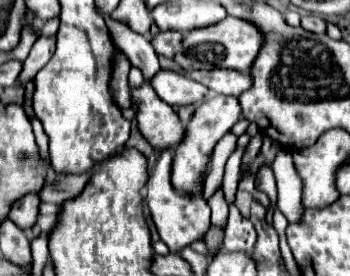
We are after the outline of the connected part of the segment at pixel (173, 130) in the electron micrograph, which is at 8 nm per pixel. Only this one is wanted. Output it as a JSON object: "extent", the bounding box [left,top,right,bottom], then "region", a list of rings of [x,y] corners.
{"extent":[132,85,186,151],"region":[[[148,85],[132,89],[132,103],[138,113],[140,133],[146,137],[146,141],[156,151],[164,151],[168,147],[176,149],[186,133],[178,113],[168,103],[160,101],[160,97],[156,97]]]}

